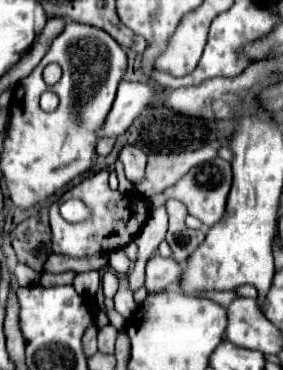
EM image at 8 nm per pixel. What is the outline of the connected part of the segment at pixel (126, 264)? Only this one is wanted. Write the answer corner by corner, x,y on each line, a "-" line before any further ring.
118,249
118,251
110,253
108,259
110,259
110,269
114,269
116,275
128,275
128,271
130,271
130,259
126,257
124,249

